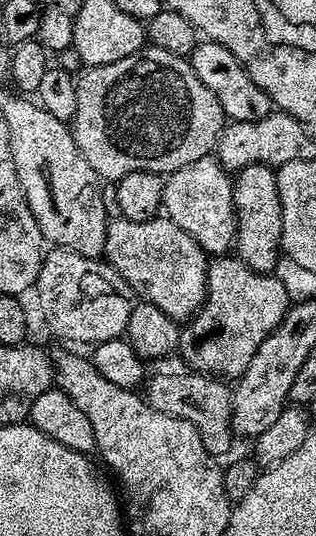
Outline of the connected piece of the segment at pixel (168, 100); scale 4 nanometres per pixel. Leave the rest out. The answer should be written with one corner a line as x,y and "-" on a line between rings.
144,46
143,50
109,65
87,67
75,84
77,105
69,126
77,149
99,174
100,180
118,181
129,173
152,171
166,176
193,161
206,159
216,150
223,134
225,116
217,97
201,85
197,73
184,56
165,53
165,49

